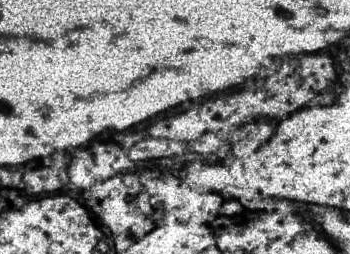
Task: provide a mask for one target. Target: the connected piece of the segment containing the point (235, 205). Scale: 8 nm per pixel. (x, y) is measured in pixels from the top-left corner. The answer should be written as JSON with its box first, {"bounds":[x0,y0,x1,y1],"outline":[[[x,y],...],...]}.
{"bounds":[221,200,243,217],"outline":[[[236,200],[226,201],[221,207],[221,214],[226,217],[238,216],[243,211],[243,206]]]}

